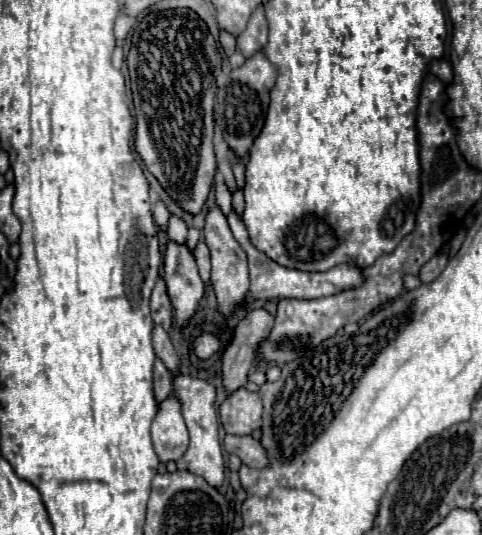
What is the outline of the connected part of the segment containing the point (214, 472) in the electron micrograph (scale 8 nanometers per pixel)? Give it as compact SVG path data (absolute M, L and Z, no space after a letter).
M177 372L173 376L173 396L181 404L181 414L191 436L187 452L177 460L177 468L195 472L197 476L203 476L213 488L219 488L225 480L225 464L223 464L219 424L217 424L217 412L215 412L215 388L205 380L197 380Z

